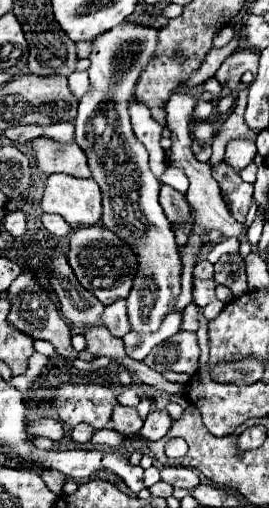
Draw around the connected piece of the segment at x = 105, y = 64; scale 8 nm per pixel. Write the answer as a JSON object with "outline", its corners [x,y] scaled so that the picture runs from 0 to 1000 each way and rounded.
{"outline":[[[450,45],[420,57],[405,57],[405,65],[375,65],[375,73],[353,73],[338,81],[338,108],[331,108],[338,132],[323,136],[323,144],[338,152],[338,167],[294,199],[294,226],[279,234],[279,281],[316,297],[346,352],[361,356],[361,364],[375,368],[375,380],[383,380],[375,439],[383,439],[383,447],[420,455],[435,467],[450,467],[494,490],[494,498],[509,502],[509,514],[517,514],[509,537],[494,545],[494,569],[472,585],[480,640],[487,640],[487,652],[509,652],[509,656],[584,652],[591,640],[606,636],[606,624],[651,608],[658,585],[673,577],[673,526],[680,526],[665,486],[651,478],[651,459],[591,404],[584,372],[599,364],[576,352],[576,344],[561,341],[561,333],[546,325],[546,313],[554,313],[546,293],[502,270],[502,262],[487,254],[487,238],[480,238],[480,199],[502,187],[509,152],[524,152],[539,128],[569,116],[569,104],[584,96],[584,81],[591,81],[584,65],[591,61],[576,53],[539,53],[517,45]]]}

